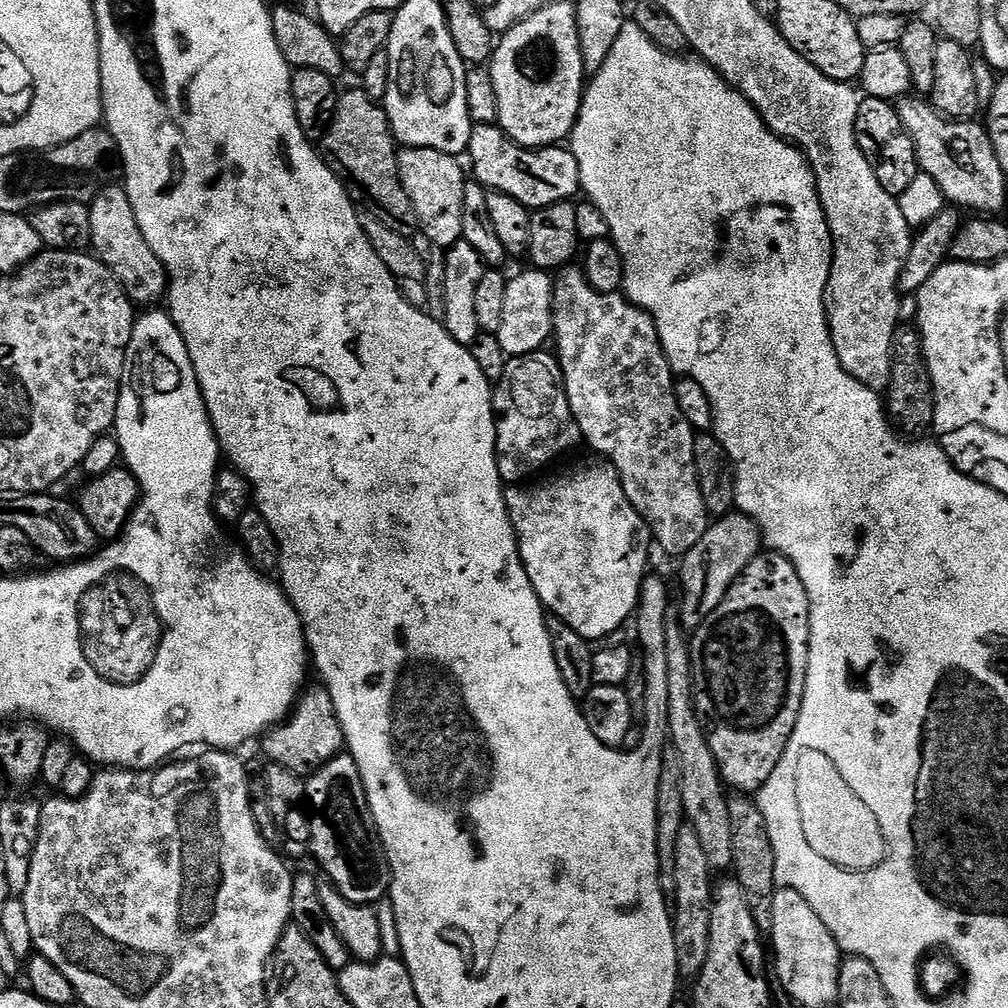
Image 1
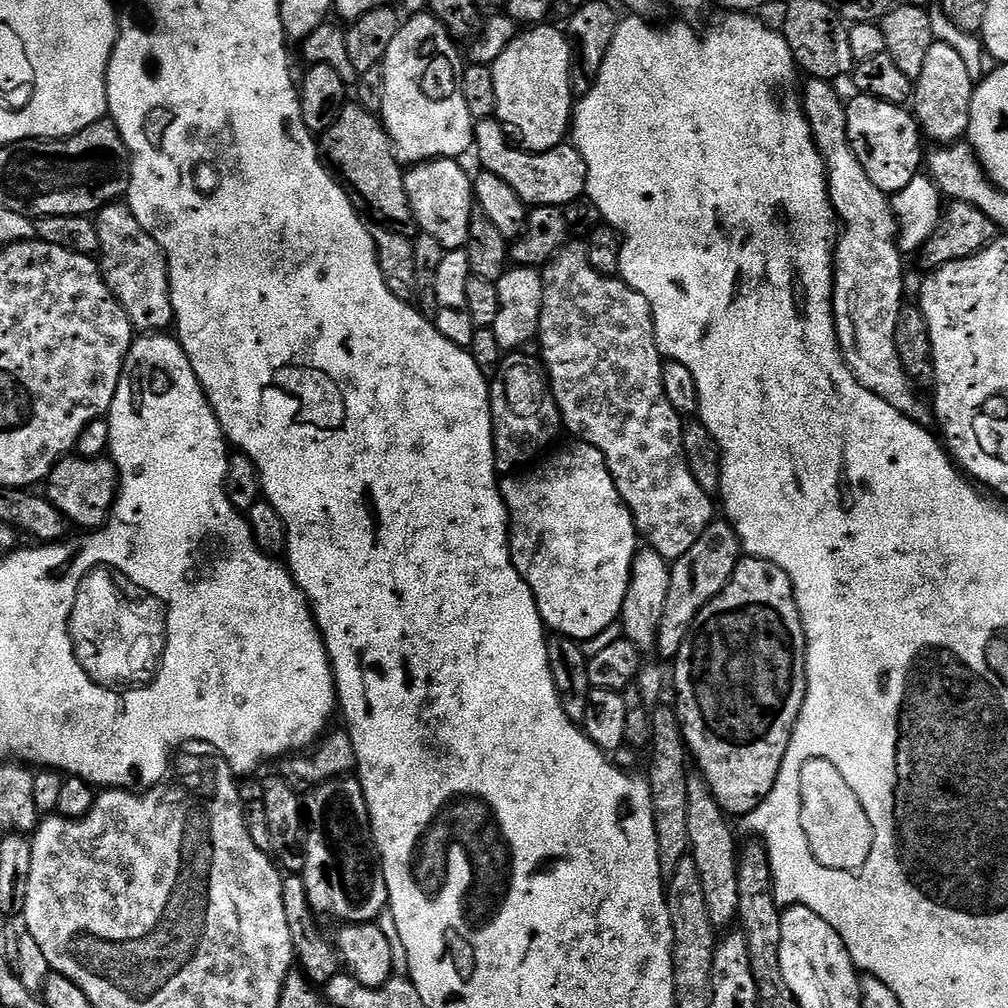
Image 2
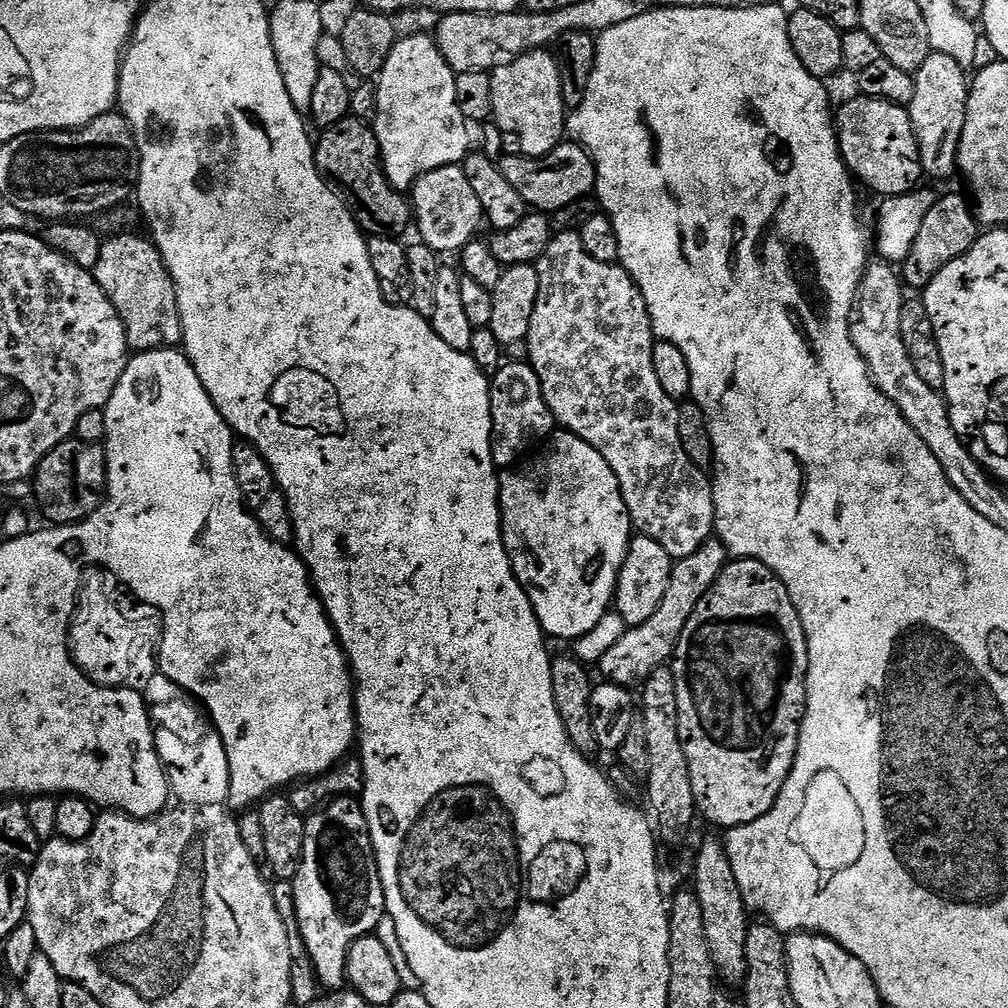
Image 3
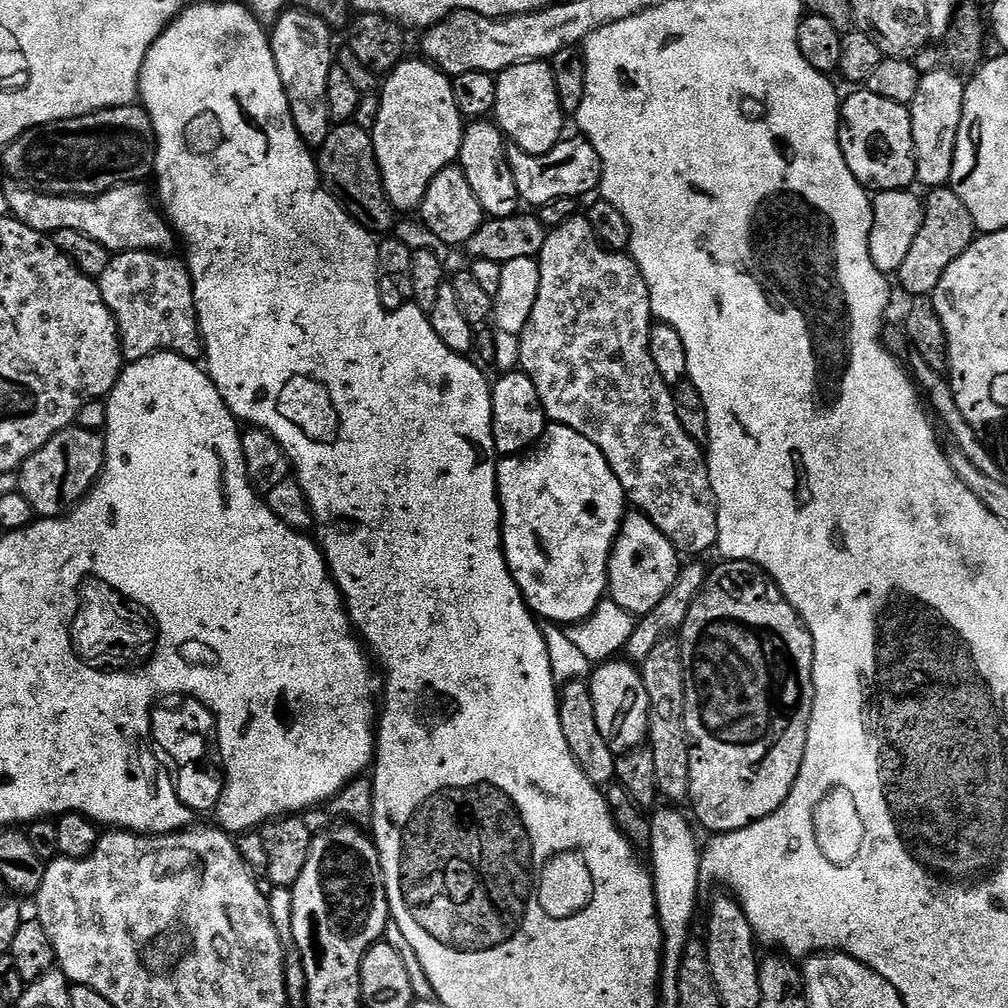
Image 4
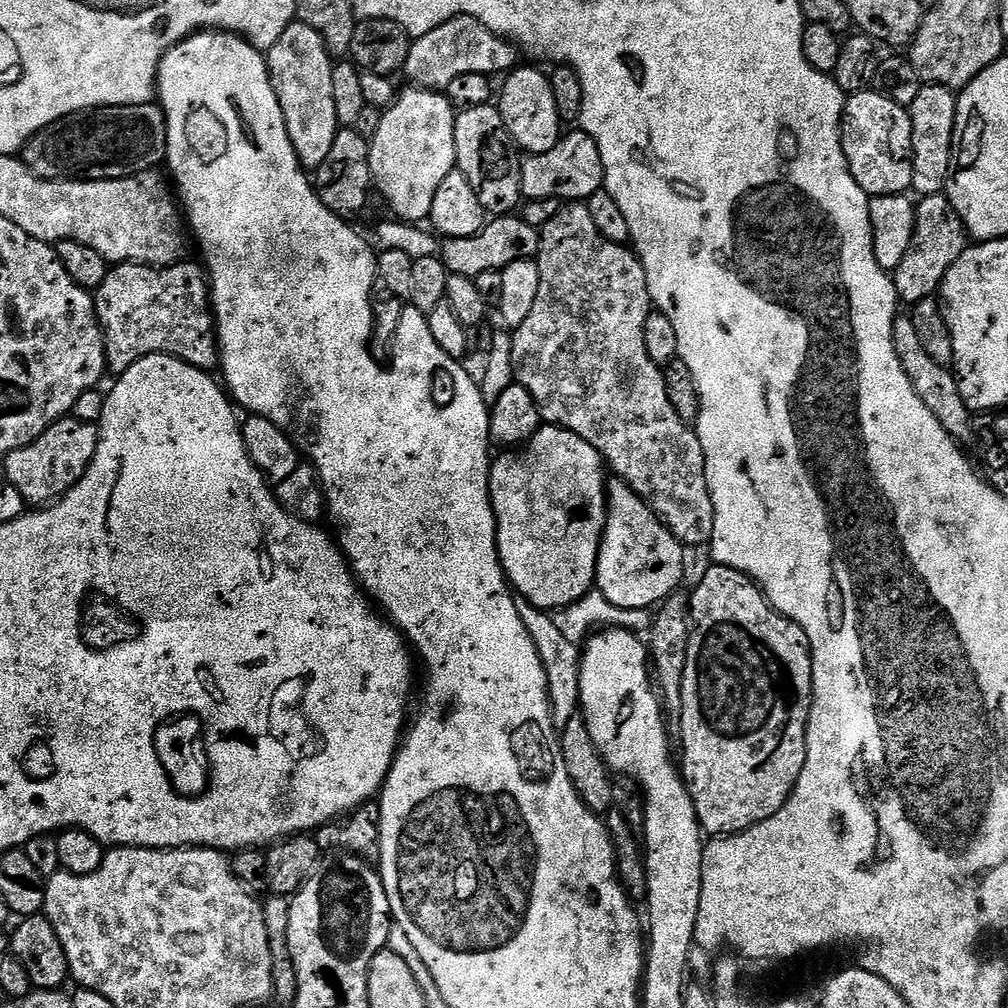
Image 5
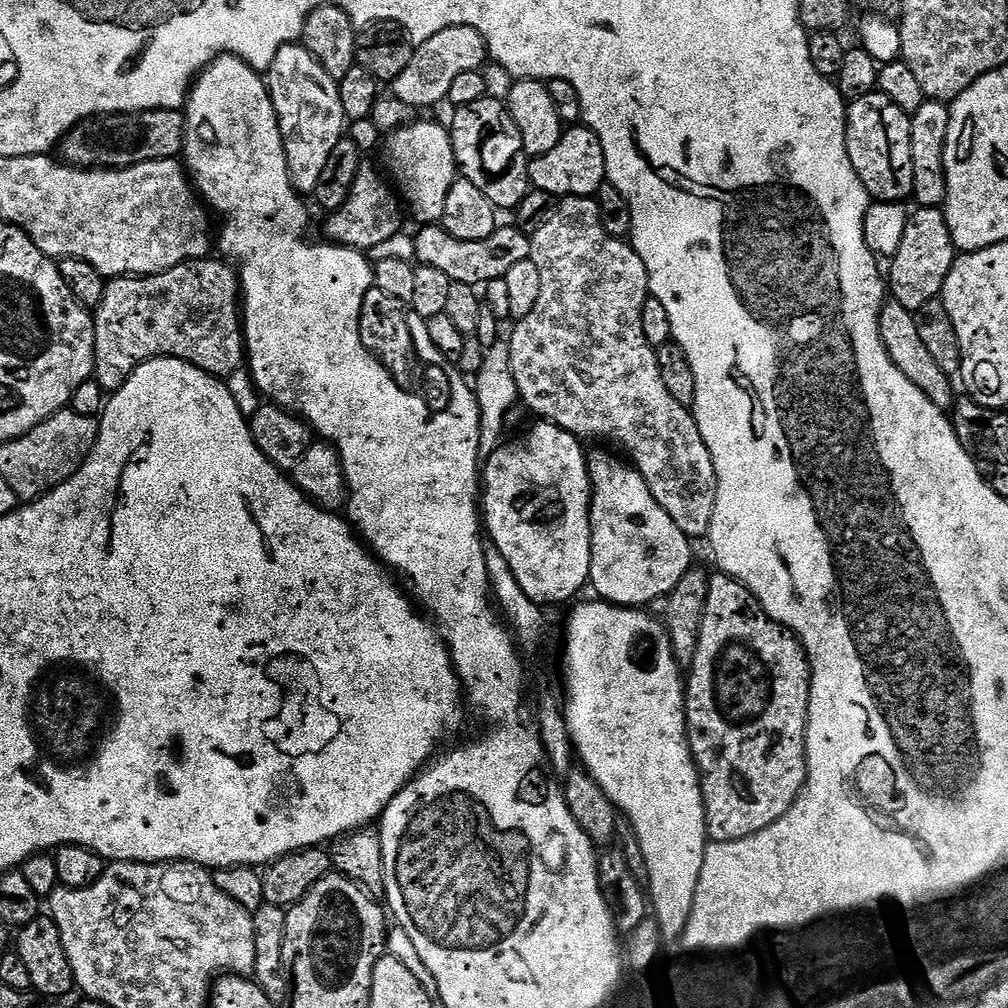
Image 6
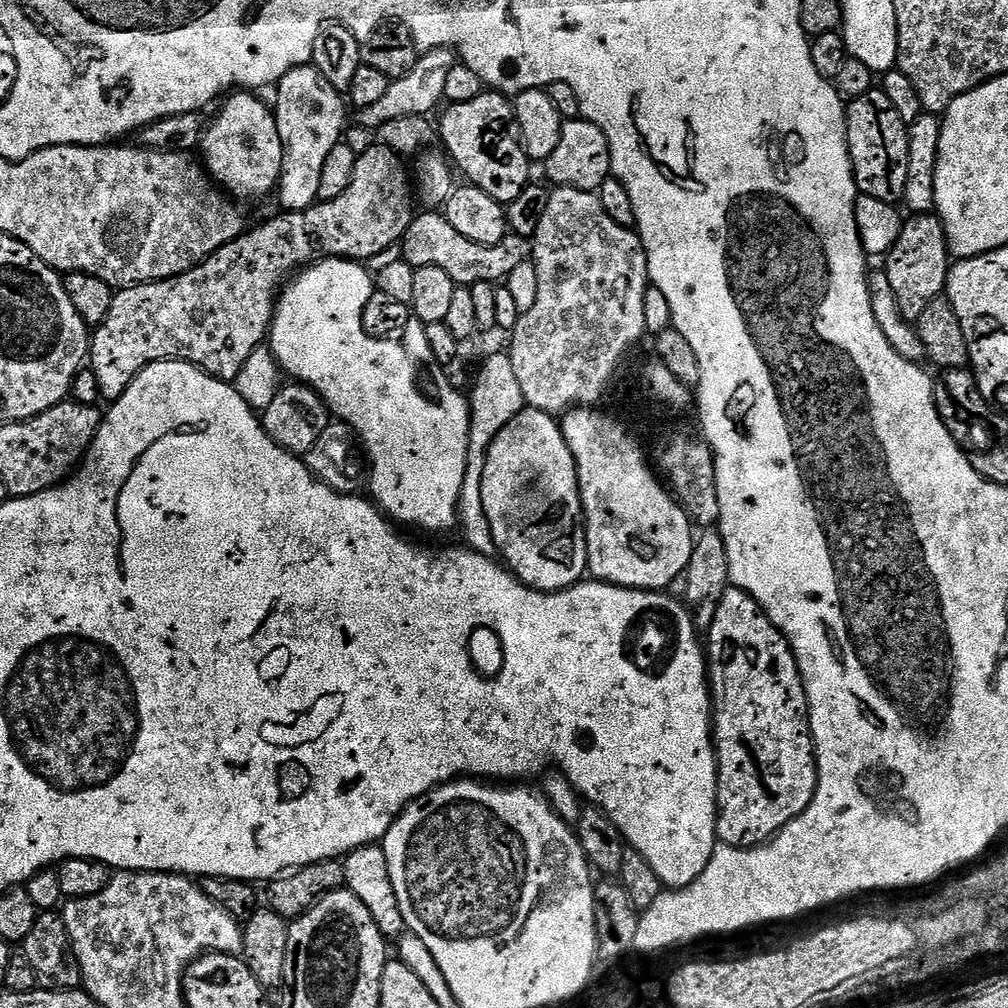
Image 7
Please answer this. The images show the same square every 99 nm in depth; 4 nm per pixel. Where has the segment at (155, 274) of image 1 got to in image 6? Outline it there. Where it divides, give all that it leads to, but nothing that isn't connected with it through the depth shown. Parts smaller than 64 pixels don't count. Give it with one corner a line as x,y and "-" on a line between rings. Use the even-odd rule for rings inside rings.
201,258
187,260
156,276
121,276
105,283
102,302
94,310
96,321
96,371
94,380
105,393
117,392
138,366
148,360
171,356
185,360
217,378
229,378
245,363
244,329
242,327
242,289
238,276
223,264
225,261

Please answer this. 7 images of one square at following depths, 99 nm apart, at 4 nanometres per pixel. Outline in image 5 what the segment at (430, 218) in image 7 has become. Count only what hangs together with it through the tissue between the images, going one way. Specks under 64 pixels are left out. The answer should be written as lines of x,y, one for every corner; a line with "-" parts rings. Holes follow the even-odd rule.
509,214
489,219
478,234
470,238
447,238
442,244
442,259
454,276
476,277
487,272
500,272
515,260
530,260
540,249
540,233
529,226
523,215

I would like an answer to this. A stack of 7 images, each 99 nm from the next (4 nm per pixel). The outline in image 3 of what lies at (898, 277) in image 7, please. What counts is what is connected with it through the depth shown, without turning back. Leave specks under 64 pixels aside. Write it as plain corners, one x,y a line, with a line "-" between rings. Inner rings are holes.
941,195
930,214
926,214
926,222
922,222
922,230
918,230
918,238
914,241
910,254
902,262
902,280
909,289
927,288
928,283
943,268
954,262
954,258
962,258
962,254
972,249
976,237
981,235
982,228
978,223
977,213
973,205
965,200
960,196

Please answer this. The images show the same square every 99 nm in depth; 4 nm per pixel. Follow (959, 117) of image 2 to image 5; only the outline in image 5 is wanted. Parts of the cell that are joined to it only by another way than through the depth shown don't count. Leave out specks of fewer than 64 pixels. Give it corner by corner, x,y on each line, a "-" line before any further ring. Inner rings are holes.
924,84
910,109
912,114
912,186
917,197
938,196
947,189
952,174
952,147
956,129
957,93
946,86

